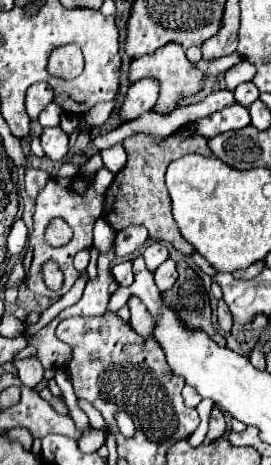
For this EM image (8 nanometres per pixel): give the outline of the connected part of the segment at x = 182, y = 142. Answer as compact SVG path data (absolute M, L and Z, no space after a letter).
M186 123L184 127L180 127L176 133L168 137L150 135L150 133L134 133L128 139L124 139L122 145L126 145L128 163L114 177L112 185L108 187L104 195L102 217L110 223L112 229L122 231L128 225L144 225L150 237L162 237L164 241L172 245L188 245L188 241L178 233L178 225L172 217L170 197L164 185L164 173L166 173L168 163L174 161L176 157L182 157L188 153L198 153L206 157L212 155L208 147L208 139L200 137L200 133L194 133L192 125L194 123Z

